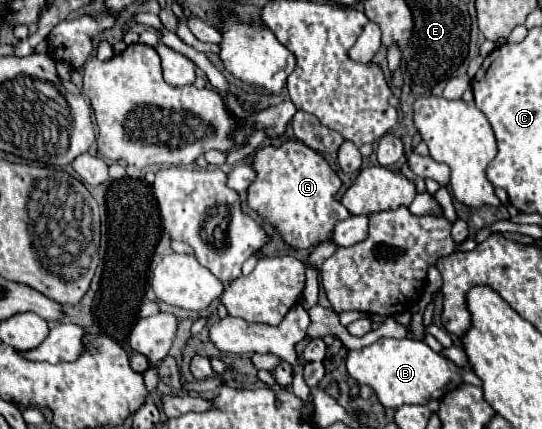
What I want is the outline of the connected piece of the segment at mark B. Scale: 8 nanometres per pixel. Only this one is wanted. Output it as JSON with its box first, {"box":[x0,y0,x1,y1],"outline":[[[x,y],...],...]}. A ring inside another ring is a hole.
{"box":[346,337,482,409],"outline":[[[408,337],[378,339],[376,343],[368,347],[348,351],[346,371],[360,385],[372,387],[374,393],[378,395],[378,401],[388,409],[398,409],[400,405],[406,405],[406,403],[424,405],[432,399],[442,399],[444,393],[448,393],[460,383],[482,385],[482,379],[478,379],[476,373],[456,367],[444,355],[434,353],[424,341],[412,341]]]}

